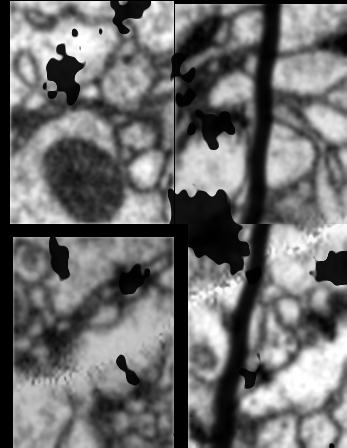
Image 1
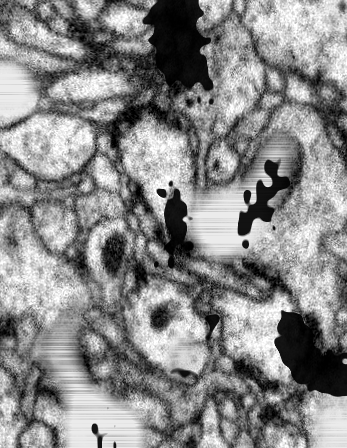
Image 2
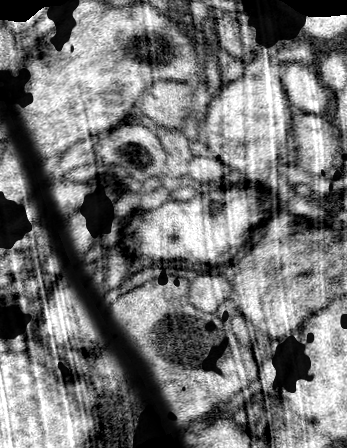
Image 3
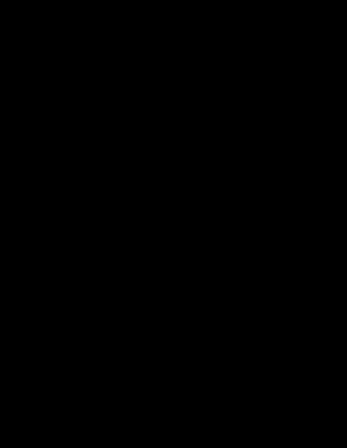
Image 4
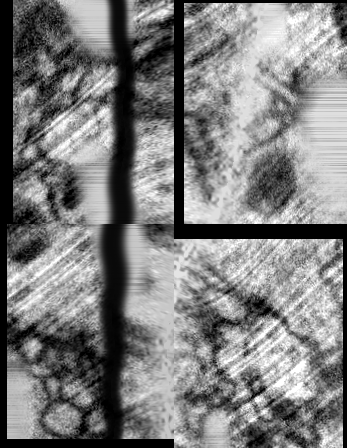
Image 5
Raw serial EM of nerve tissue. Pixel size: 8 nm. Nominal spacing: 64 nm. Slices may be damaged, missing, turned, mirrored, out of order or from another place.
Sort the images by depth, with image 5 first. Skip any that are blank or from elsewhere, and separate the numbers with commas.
5, 3, 2, 1

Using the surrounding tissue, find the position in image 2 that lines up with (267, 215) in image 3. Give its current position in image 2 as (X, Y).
(151, 112)

